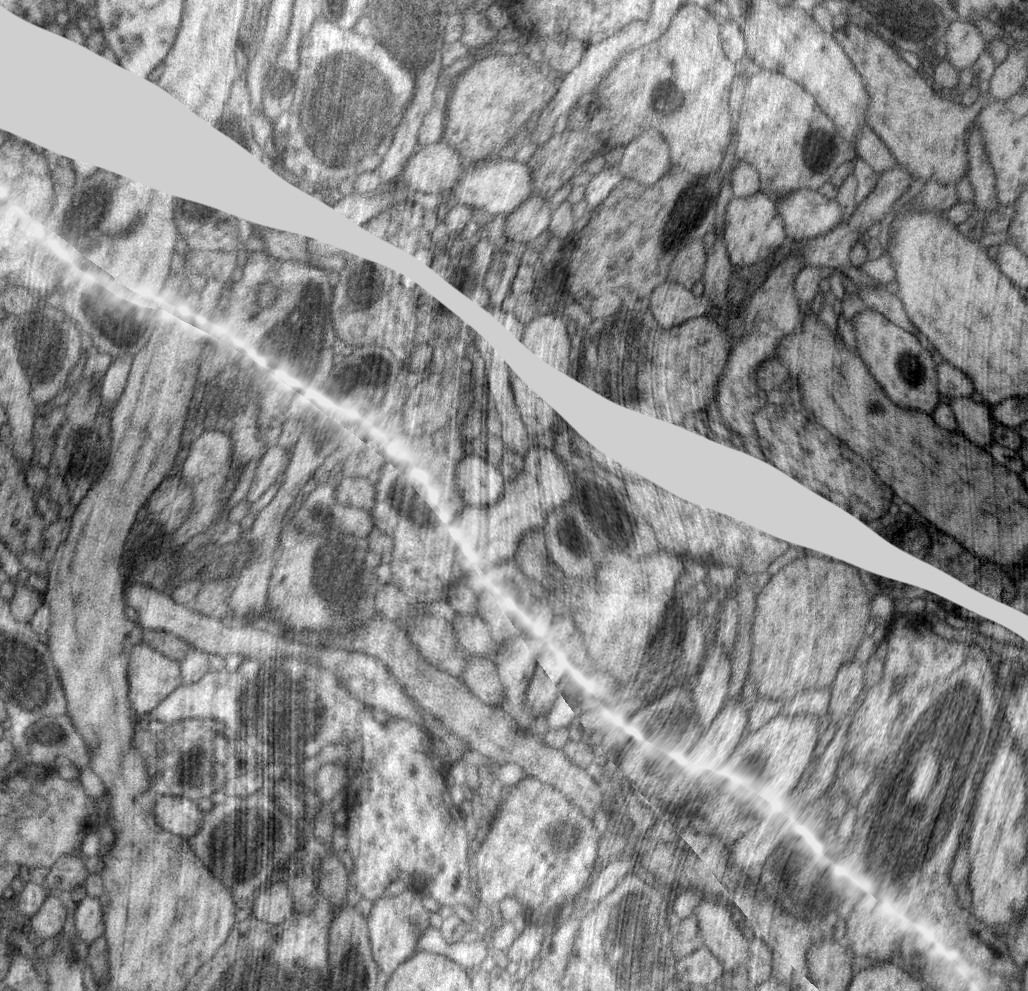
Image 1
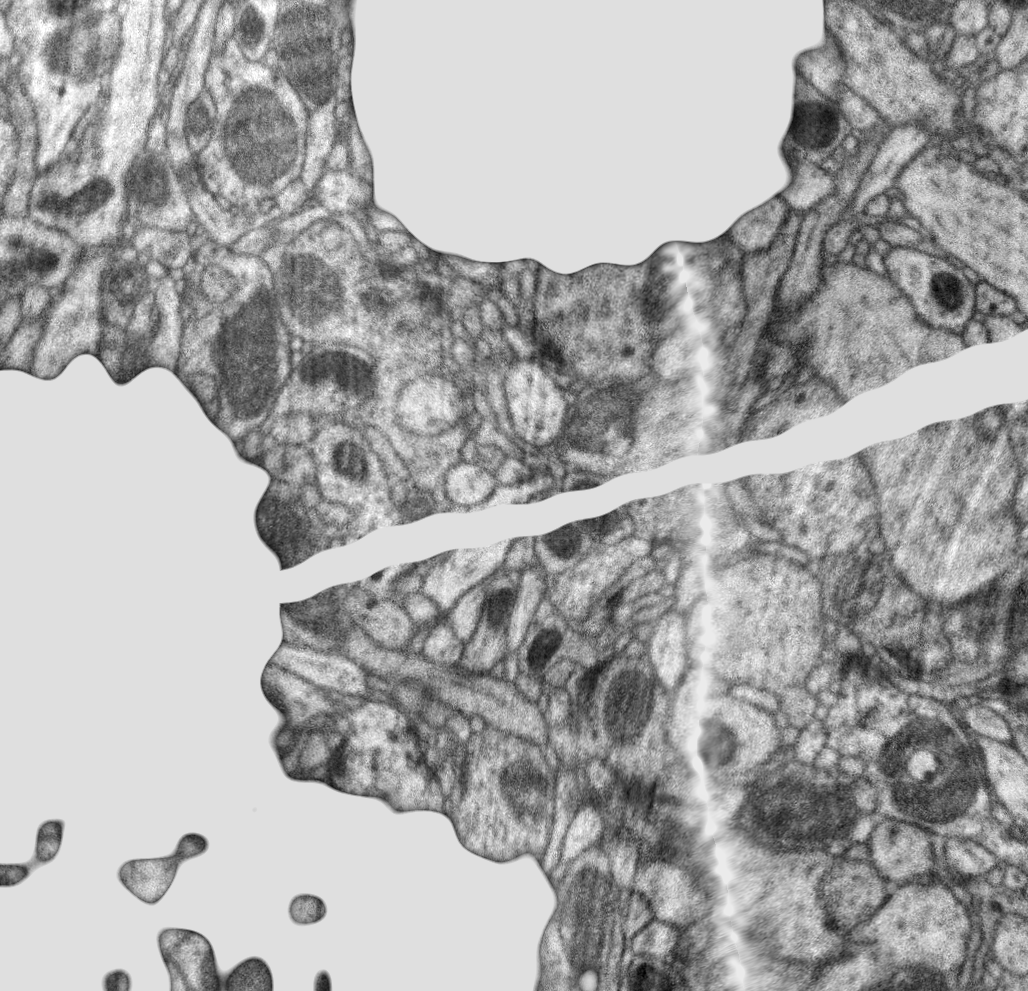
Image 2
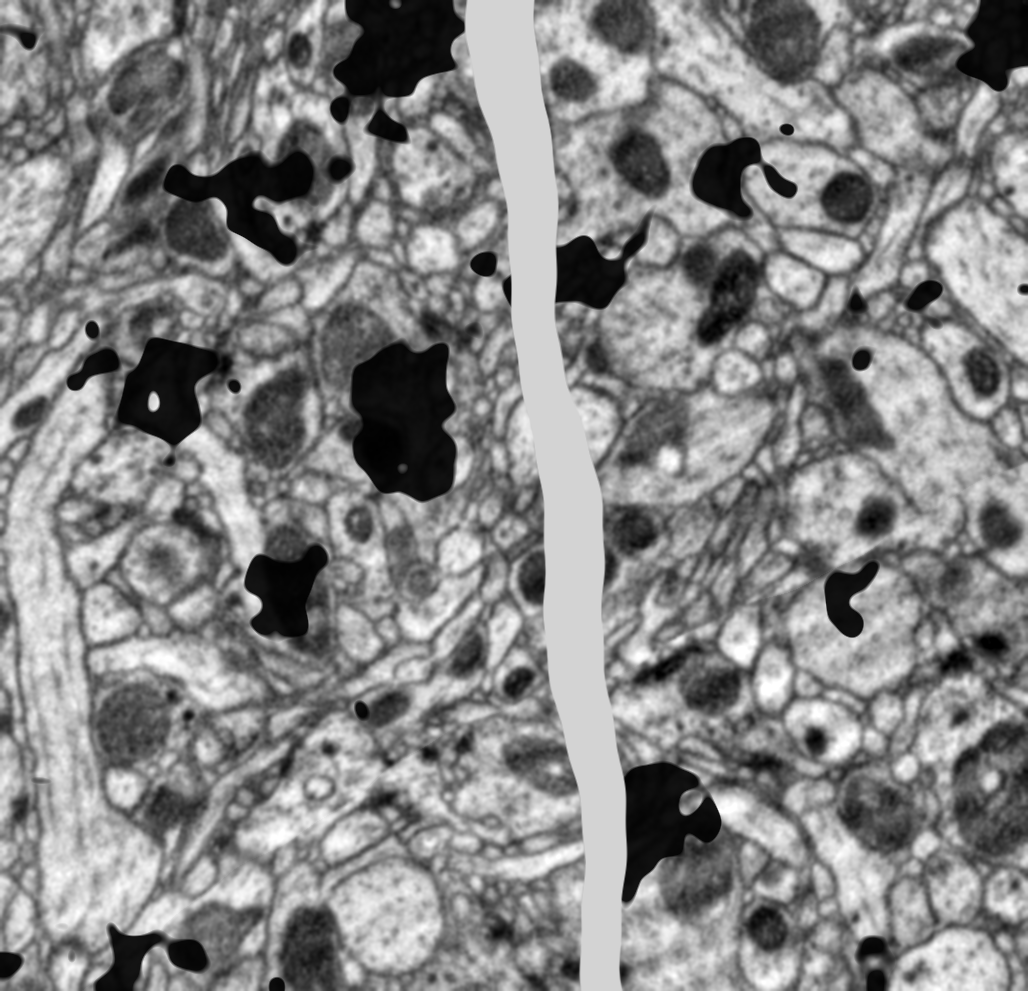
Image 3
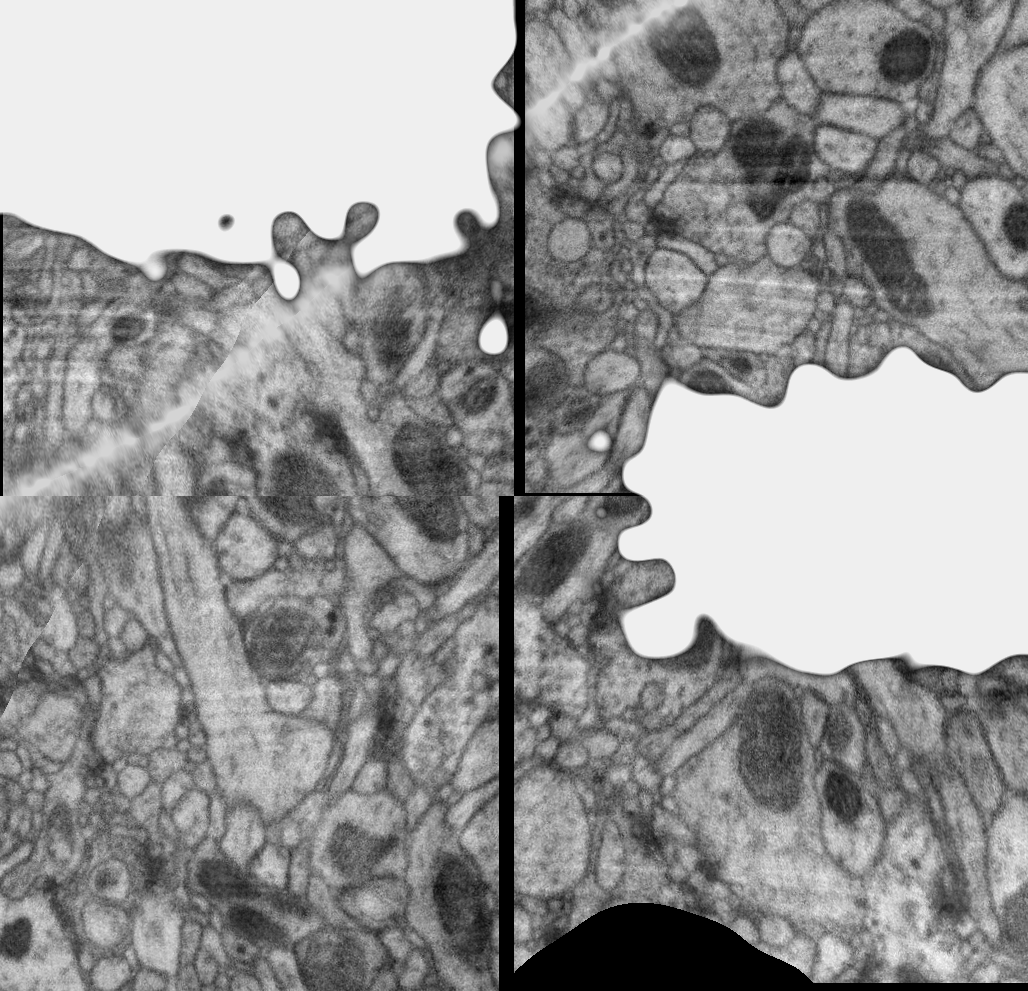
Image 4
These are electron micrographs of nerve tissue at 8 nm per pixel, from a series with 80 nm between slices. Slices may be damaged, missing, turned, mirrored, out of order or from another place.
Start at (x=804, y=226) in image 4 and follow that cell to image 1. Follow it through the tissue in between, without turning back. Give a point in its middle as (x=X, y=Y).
(x=687, y=267)

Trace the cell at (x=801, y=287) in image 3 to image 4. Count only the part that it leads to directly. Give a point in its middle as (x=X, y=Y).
(x=849, y=152)

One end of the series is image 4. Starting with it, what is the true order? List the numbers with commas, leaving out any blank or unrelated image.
4, 3, 2, 1

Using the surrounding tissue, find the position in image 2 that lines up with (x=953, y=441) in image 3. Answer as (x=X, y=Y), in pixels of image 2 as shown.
(x=917, y=348)

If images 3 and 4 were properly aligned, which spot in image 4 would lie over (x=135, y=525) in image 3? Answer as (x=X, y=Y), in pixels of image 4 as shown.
(x=271, y=447)

